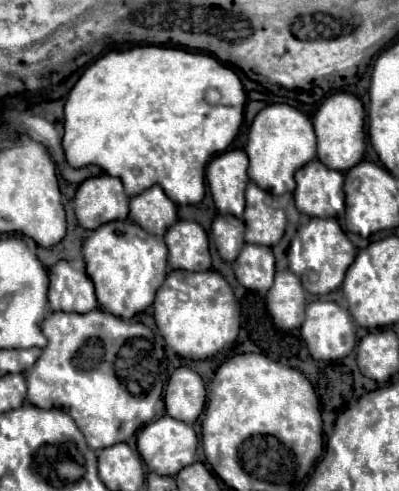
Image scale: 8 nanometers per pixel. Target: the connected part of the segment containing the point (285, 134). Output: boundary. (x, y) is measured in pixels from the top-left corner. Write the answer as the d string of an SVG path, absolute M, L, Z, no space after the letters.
M267 105L257 113L249 127L245 153L249 157L249 179L261 189L283 195L295 189L295 171L315 159L315 131L311 119L291 105Z

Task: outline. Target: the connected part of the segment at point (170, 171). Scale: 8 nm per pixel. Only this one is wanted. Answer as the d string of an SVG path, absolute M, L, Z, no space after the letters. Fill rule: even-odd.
M137 45L131 49L123 49L123 51L109 51L103 57L99 57L95 63L91 63L83 75L77 79L77 83L73 85L73 89L67 95L65 101L65 133L63 133L63 149L65 149L65 157L67 163L71 167L85 167L85 165L99 165L105 173L109 173L111 177L119 177L123 181L125 193L129 197L139 195L143 189L149 189L151 185L159 185L163 187L163 191L167 193L167 197L171 197L171 201L175 201L177 205L197 205L201 203L201 199L205 197L205 167L211 161L211 153L223 153L231 141L235 139L241 121L243 121L243 107L245 107L245 91L243 85L237 77L237 73L233 69L229 69L227 65L219 63L215 57L207 55L207 53L197 53L197 51L187 51L187 49L179 49L179 47L159 47L159 45ZM209 89L217 89L221 95L219 103L207 103L205 93Z

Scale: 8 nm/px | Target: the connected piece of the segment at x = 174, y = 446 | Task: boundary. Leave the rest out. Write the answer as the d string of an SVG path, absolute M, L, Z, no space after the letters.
M163 415L161 419L145 425L139 435L137 435L137 449L141 459L147 463L149 471L155 471L159 475L177 475L179 469L191 465L195 461L195 451L197 451L197 435L195 431L183 423L175 421L169 415Z

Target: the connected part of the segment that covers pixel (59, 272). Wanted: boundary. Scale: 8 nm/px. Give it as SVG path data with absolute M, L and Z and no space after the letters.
M59 261L55 267L49 269L49 305L53 311L75 311L75 313L87 313L91 309L97 309L97 299L93 291L93 281L89 279L87 285L87 273L85 269L73 267L69 261Z

